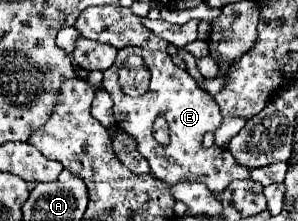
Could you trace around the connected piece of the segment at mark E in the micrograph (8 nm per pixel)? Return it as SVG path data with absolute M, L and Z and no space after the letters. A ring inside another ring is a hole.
M126 46L118 50L114 66L110 66L110 70L104 72L102 88L112 96L112 102L114 102L112 110L114 110L118 128L136 140L138 152L148 160L150 176L154 176L156 180L162 180L168 184L176 184L182 180L202 182L204 186L208 186L210 192L222 194L232 180L242 180L250 176L250 170L238 166L227 148L202 146L202 136L210 130L216 130L222 124L218 104L208 92L198 88L196 80L184 68L178 68L172 62L168 52L142 50L134 46ZM130 54L140 54L152 72L152 86L140 98L126 96L118 84L118 70ZM160 114L166 116L166 122L168 122L168 130L170 130L168 144L158 144L152 136L152 124Z

